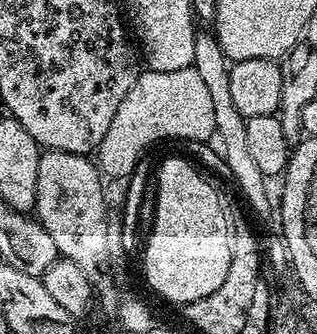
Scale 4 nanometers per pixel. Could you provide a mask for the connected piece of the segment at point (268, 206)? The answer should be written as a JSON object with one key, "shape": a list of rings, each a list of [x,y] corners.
{"shape":[[[198,30],[195,34],[195,54],[191,67],[199,74],[199,78],[203,78],[203,83],[207,85],[207,90],[211,94],[211,110],[215,110],[213,131],[216,139],[221,139],[219,151],[225,157],[227,166],[230,167],[232,183],[235,182],[241,187],[241,192],[249,199],[250,206],[263,219],[269,220],[272,216],[274,219],[274,201],[272,204],[268,194],[265,193],[267,178],[259,170],[259,165],[251,158],[247,147],[247,126],[245,125],[247,118],[239,114],[239,110],[235,110],[235,101],[231,99],[231,78],[229,77],[231,64],[212,31]]]}

